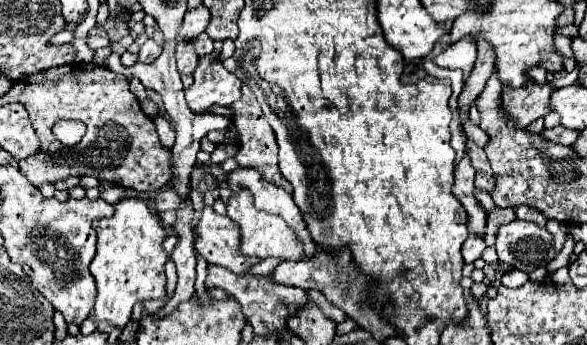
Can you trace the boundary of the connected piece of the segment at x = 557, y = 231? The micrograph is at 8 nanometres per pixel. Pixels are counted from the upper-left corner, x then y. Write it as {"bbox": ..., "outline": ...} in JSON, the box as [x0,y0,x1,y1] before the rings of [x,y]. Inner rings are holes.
{"bbox":[546,219,566,253],"outline":[[[550,219],[548,225],[546,225],[546,229],[548,229],[548,231],[552,233],[552,237],[554,237],[554,249],[556,249],[556,253],[560,253],[562,245],[564,245],[564,241],[566,241],[566,223],[560,223],[560,221],[556,221],[556,219]]]}

